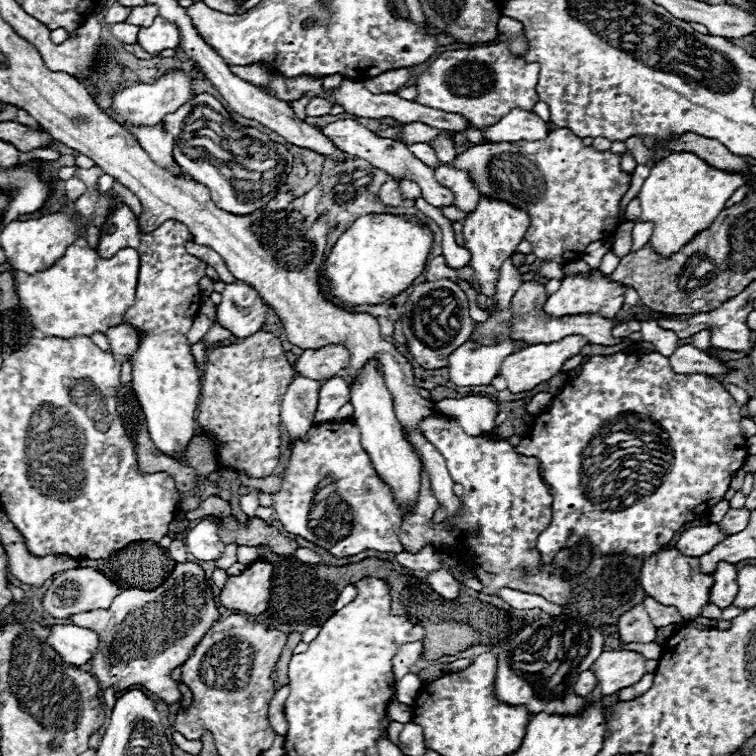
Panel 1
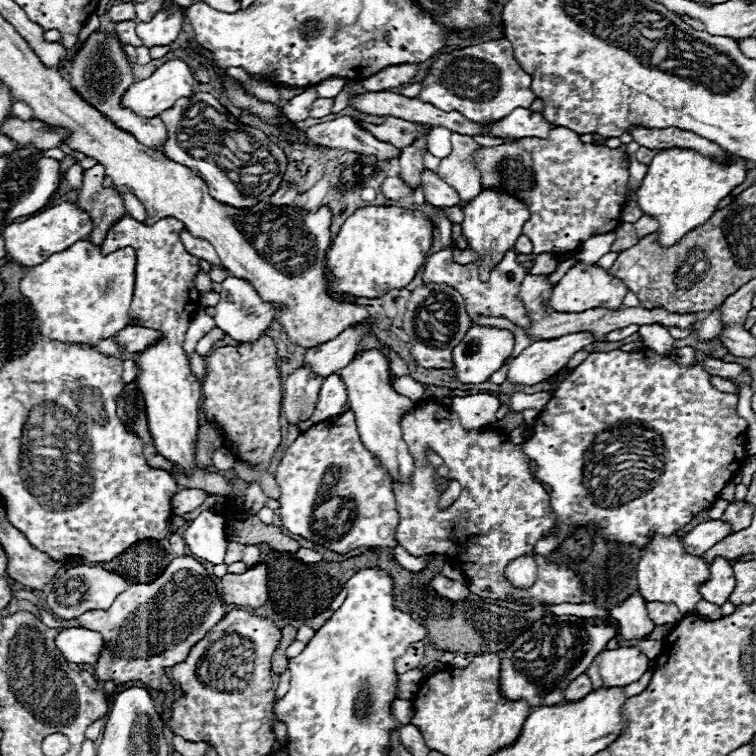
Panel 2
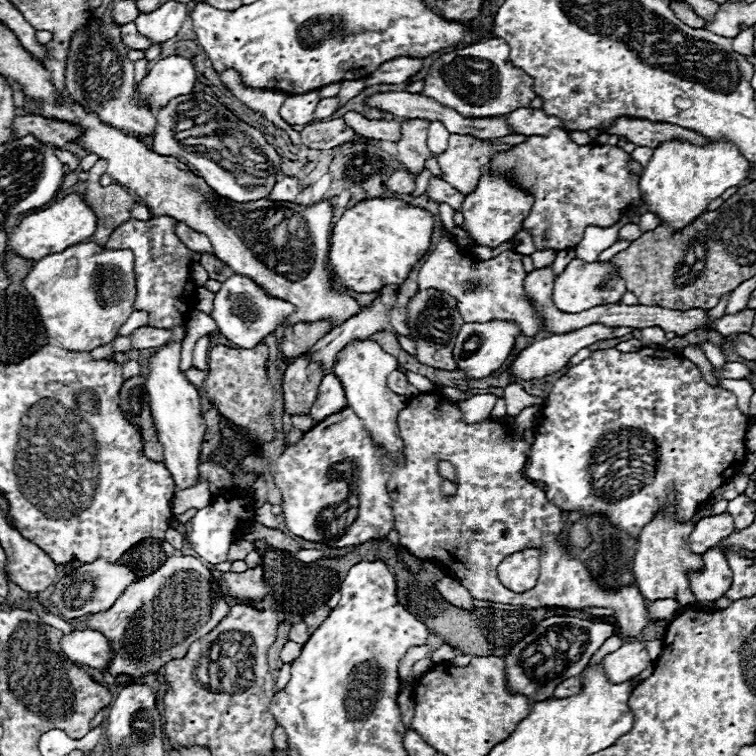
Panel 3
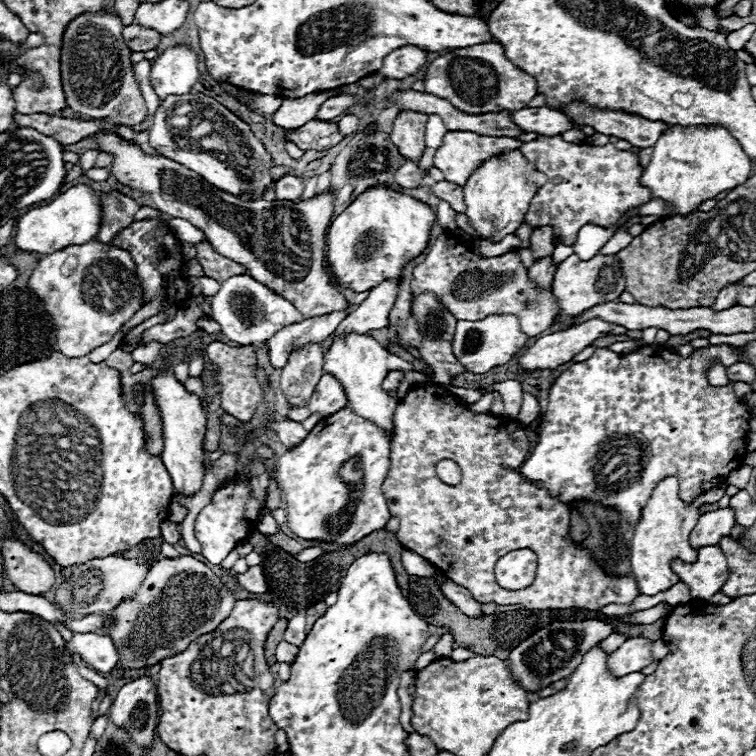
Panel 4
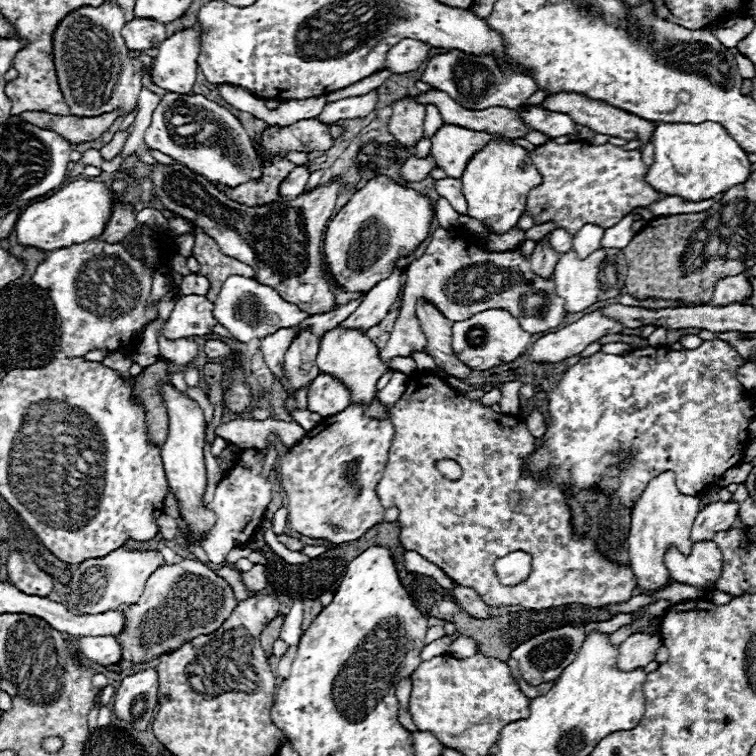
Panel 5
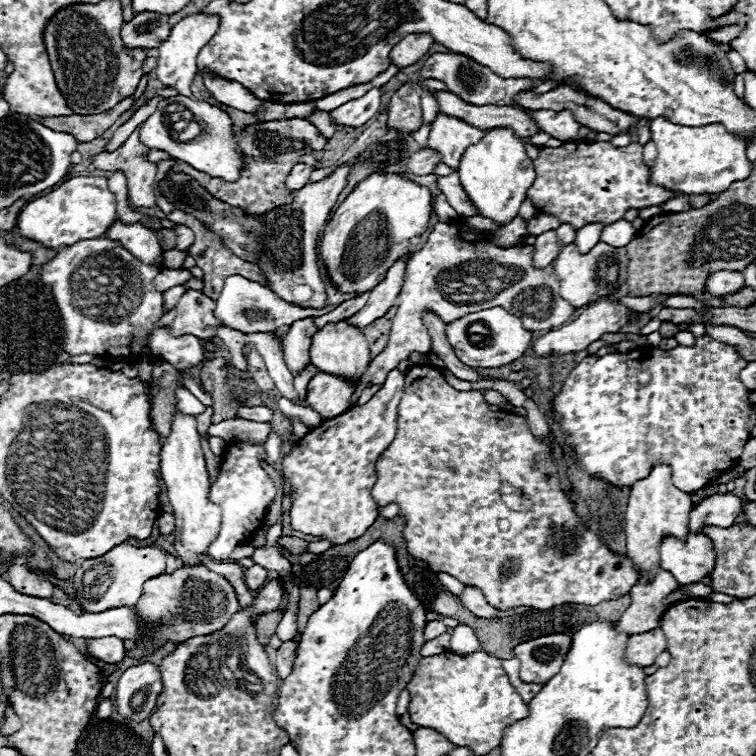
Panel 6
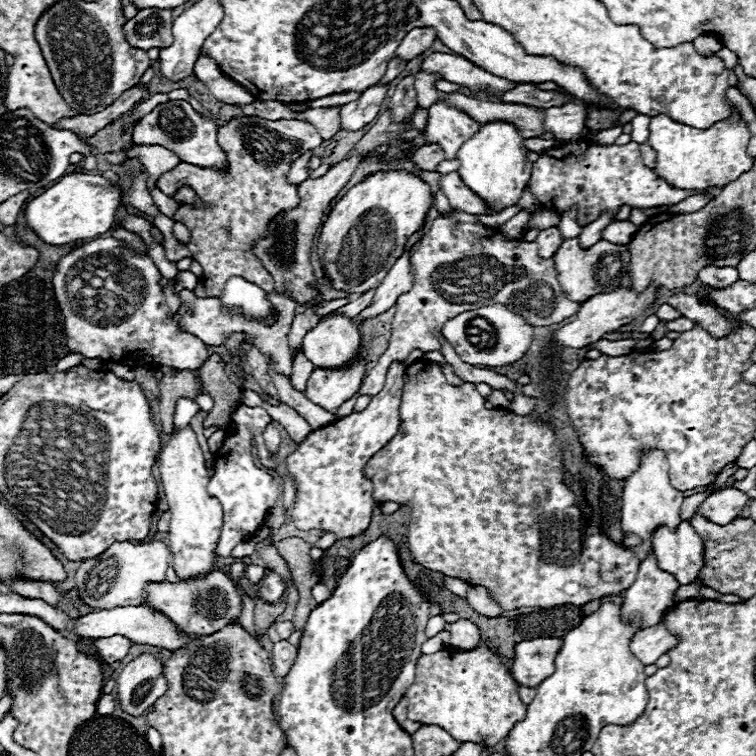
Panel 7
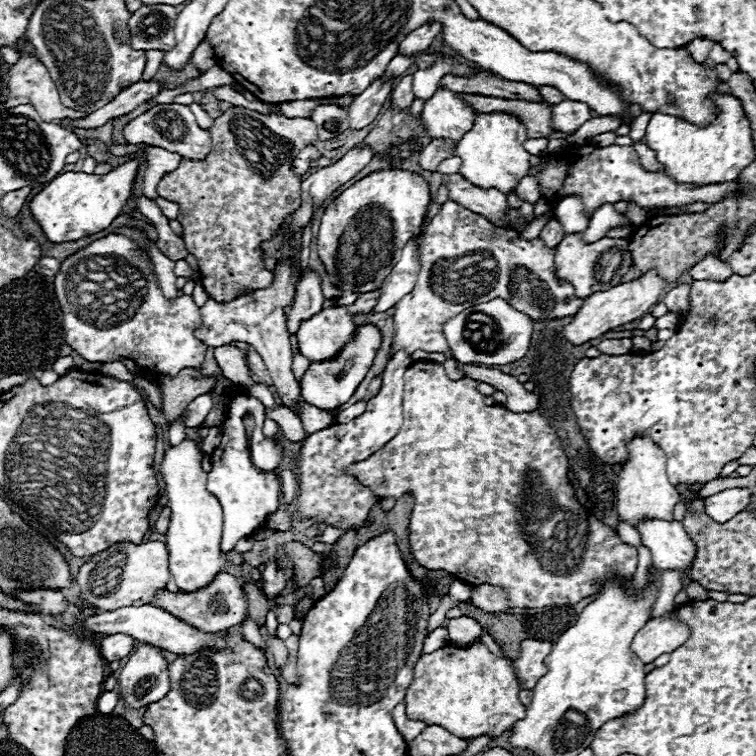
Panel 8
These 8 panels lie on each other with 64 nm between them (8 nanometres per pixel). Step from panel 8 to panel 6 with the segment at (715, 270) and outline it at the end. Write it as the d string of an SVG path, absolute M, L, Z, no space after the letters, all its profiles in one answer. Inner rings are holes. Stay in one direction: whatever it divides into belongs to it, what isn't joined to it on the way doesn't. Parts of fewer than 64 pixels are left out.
M714 272L708 278L708 292L716 298L728 296L738 292L740 288L744 288L744 276L742 272Z

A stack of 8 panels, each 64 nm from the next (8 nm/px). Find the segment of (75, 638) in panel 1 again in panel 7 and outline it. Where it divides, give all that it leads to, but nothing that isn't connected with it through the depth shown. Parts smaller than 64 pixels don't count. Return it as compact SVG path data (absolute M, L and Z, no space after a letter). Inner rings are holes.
M124 636L100 638L100 640L94 642L94 648L96 648L98 656L100 656L104 662L108 662L108 664L122 660L122 658L128 654L130 646L132 646L132 642L130 642L128 638L124 638Z

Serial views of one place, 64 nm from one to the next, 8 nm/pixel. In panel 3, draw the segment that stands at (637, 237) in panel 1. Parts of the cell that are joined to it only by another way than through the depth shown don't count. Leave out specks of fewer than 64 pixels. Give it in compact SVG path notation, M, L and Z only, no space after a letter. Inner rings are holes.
M647 212L646 214L639 217L638 226L643 231L651 231L656 226L658 226L661 223L660 218L656 216L656 214L652 214L652 212Z

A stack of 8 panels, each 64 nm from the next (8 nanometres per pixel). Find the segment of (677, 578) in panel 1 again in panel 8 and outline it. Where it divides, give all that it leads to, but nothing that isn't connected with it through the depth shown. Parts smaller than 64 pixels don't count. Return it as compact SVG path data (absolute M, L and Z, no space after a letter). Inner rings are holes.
M634 438L628 444L630 460L616 480L616 506L620 512L620 520L638 526L640 520L666 520L672 522L674 506L680 502L680 492L666 478L666 456L664 452L652 444L648 438Z

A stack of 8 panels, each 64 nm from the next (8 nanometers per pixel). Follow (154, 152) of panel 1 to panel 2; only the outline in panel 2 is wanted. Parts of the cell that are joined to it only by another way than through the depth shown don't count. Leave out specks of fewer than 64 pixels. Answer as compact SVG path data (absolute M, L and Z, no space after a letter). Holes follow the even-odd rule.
M94 32L86 40L86 44L78 52L78 56L74 58L74 62L72 62L66 76L68 76L70 84L84 96L84 100L88 100L92 106L96 106L96 110L100 110L104 116L108 116L118 128L130 132L140 144L148 146L150 150L158 150L158 152L164 150L168 132L166 132L160 118L140 120L138 116L134 116L132 110L120 108L122 94L130 88L134 78L132 78L132 70L130 70L130 66L126 62L126 54L124 54L122 44L118 42L118 38L110 36L108 32Z

